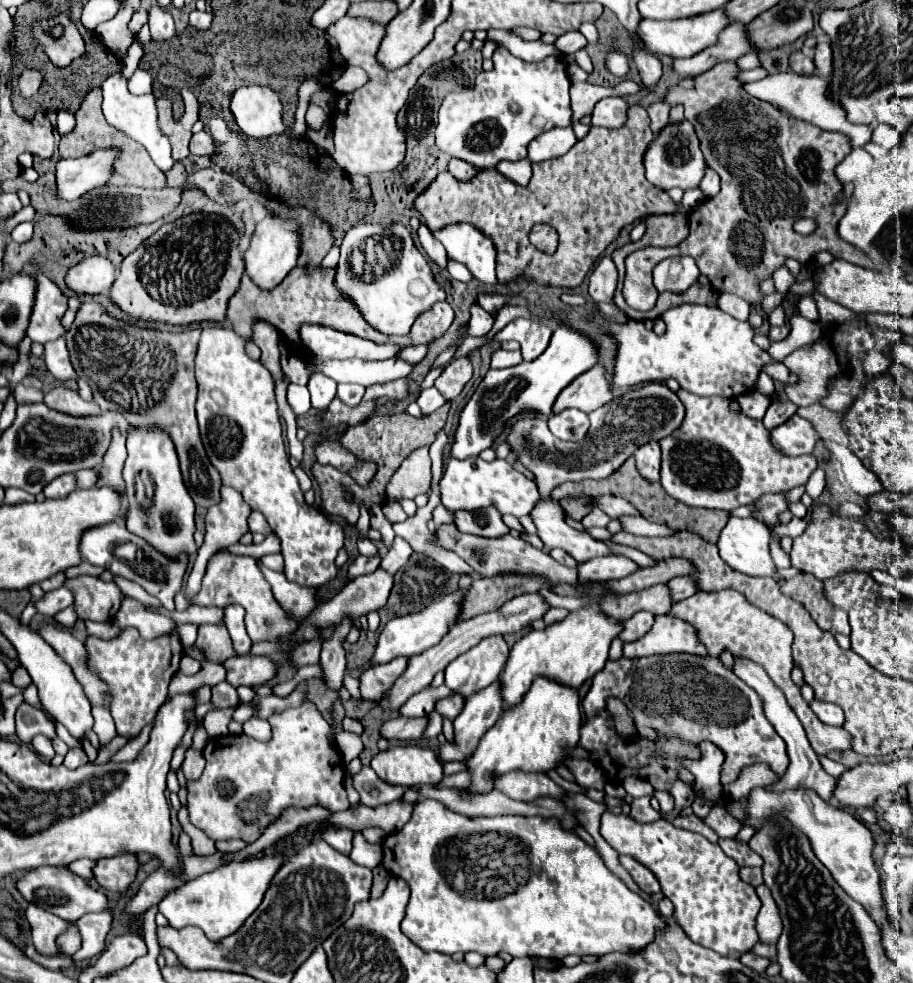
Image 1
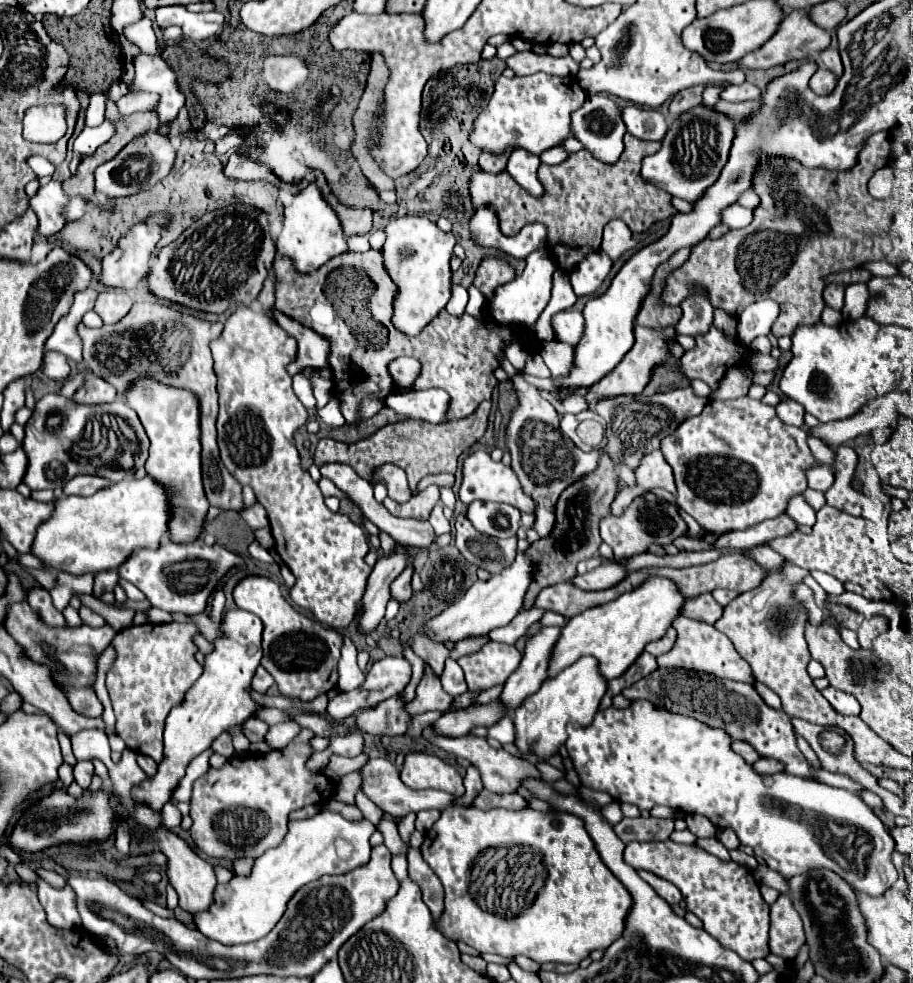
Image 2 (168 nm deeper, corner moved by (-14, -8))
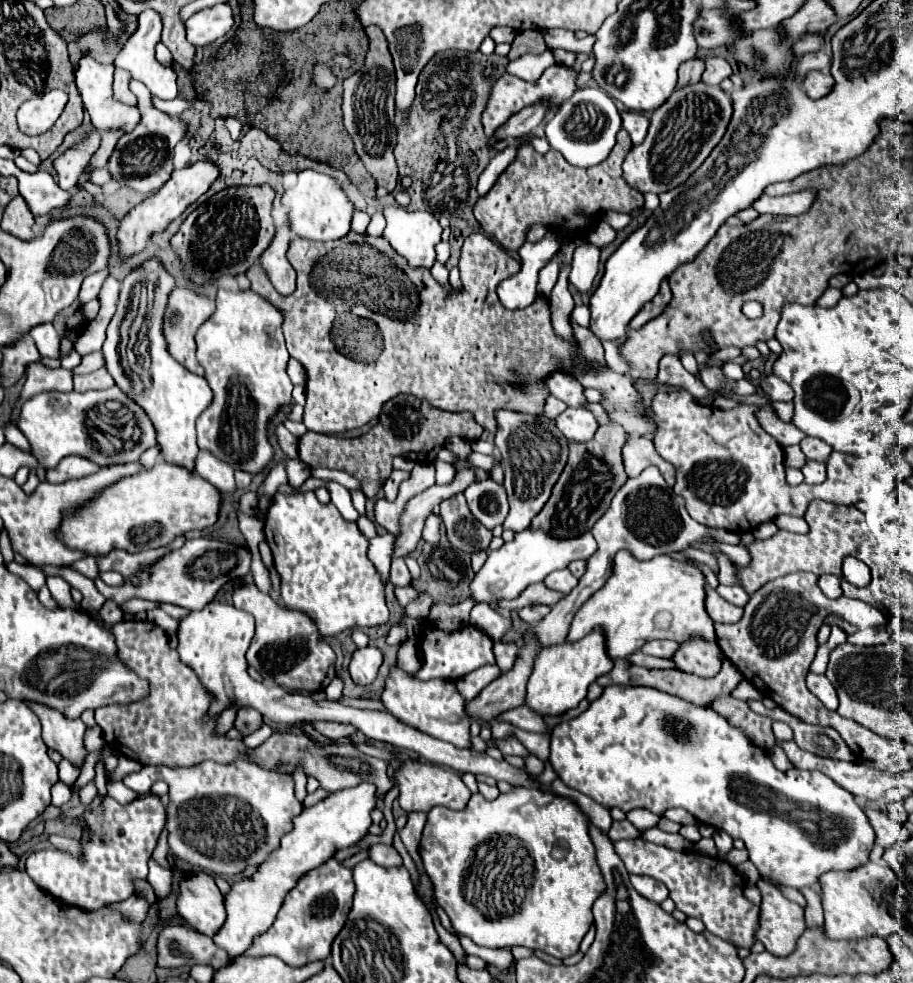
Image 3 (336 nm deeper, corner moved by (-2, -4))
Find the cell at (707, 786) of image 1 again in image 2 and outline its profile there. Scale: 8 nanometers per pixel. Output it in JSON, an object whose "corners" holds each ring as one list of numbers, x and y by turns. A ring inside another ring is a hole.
{"corners":[[734,741,734,751,738,751,748,763,756,763,760,759,758,751,750,743,746,743,746,741]]}

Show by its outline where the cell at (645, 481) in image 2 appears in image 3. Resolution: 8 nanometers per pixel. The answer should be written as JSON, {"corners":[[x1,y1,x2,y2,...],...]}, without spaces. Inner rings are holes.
{"corners":[[644,437,628,439,626,447,622,449,622,459,624,459,624,471,628,477,638,477,646,467,656,465,662,471,662,477,666,479,666,483,670,487,674,485,674,467,656,453,650,439,644,439]]}

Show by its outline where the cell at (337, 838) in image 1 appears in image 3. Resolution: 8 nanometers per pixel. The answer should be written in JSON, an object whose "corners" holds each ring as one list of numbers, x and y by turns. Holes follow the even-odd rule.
{"corners":[[360,783,354,789,328,795,320,803,294,817,294,829,280,839,280,847,258,865,258,871,250,879,234,883,224,895,226,923,214,935,214,943,234,957,242,955,252,945,252,941,274,923,284,895,296,885,298,879,302,879,302,875,306,875,306,871,312,871,314,867,320,867,332,859,334,849,352,847,368,833,368,827,372,825,370,811,376,807,374,791,374,785]]}

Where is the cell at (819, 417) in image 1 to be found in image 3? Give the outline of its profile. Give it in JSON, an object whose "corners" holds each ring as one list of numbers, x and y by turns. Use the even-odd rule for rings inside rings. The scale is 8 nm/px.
{"corners":[[772,403,774,405,774,409,776,409,776,413,778,413,778,417,782,419,782,421,786,421,786,423,790,423,792,421,792,417,794,417,794,409,792,409,792,403]]}

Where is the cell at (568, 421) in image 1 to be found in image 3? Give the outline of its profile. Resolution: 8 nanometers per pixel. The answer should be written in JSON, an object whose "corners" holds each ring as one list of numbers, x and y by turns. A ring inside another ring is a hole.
{"corners":[[568,407,564,413,560,413,556,417,556,427,562,431,562,435,568,441,582,443,582,441,594,439,594,431,598,429,598,421,586,409]]}

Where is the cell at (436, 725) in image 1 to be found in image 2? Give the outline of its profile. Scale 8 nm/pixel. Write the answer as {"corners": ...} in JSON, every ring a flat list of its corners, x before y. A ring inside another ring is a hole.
{"corners":[[506,715,498,723,495,723,488,728,488,735,486,739,494,738,502,745,506,743,514,743,516,735,514,735,514,721,512,715]]}

